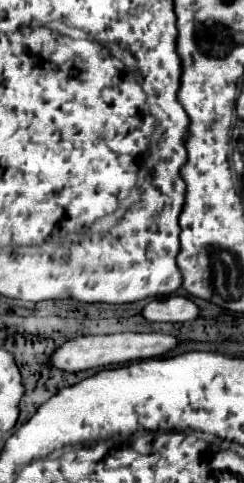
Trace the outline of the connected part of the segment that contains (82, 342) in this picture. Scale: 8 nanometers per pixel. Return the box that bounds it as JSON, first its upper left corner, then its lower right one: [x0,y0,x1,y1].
[51,333,181,371]

